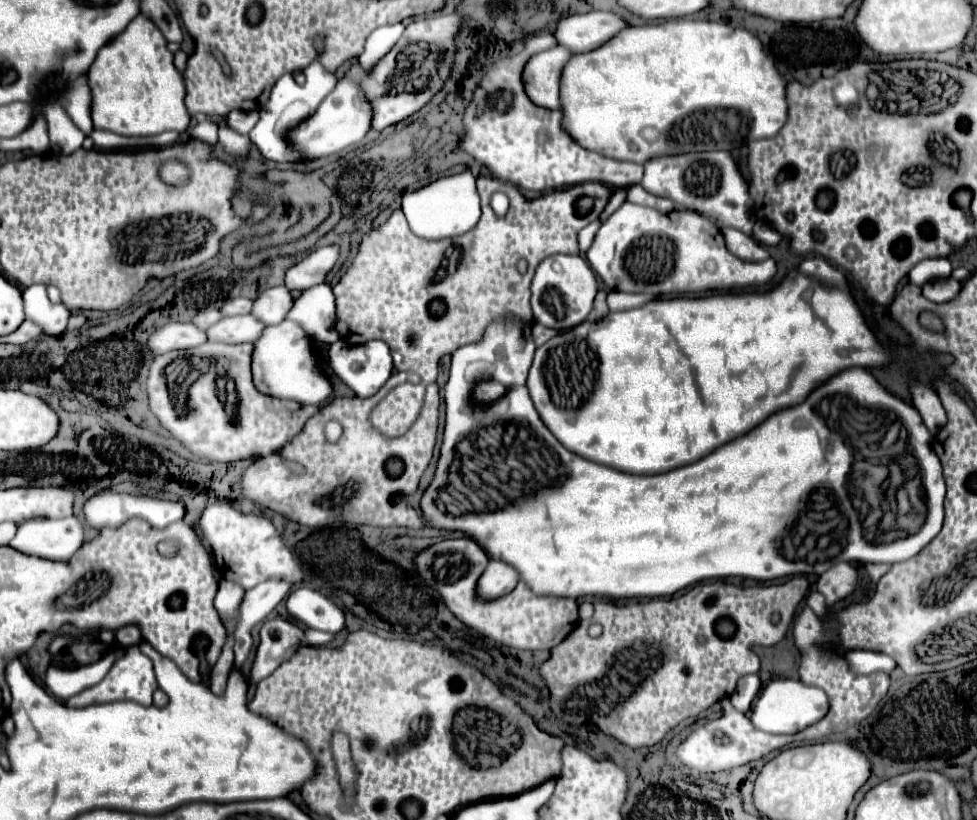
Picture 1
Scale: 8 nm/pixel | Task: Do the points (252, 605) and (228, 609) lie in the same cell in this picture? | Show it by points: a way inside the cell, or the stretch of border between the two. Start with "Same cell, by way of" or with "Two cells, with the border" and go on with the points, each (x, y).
Two cells, with the border (235, 640), (234, 631), (237, 627), (240, 605), (244, 600), (246, 588)

